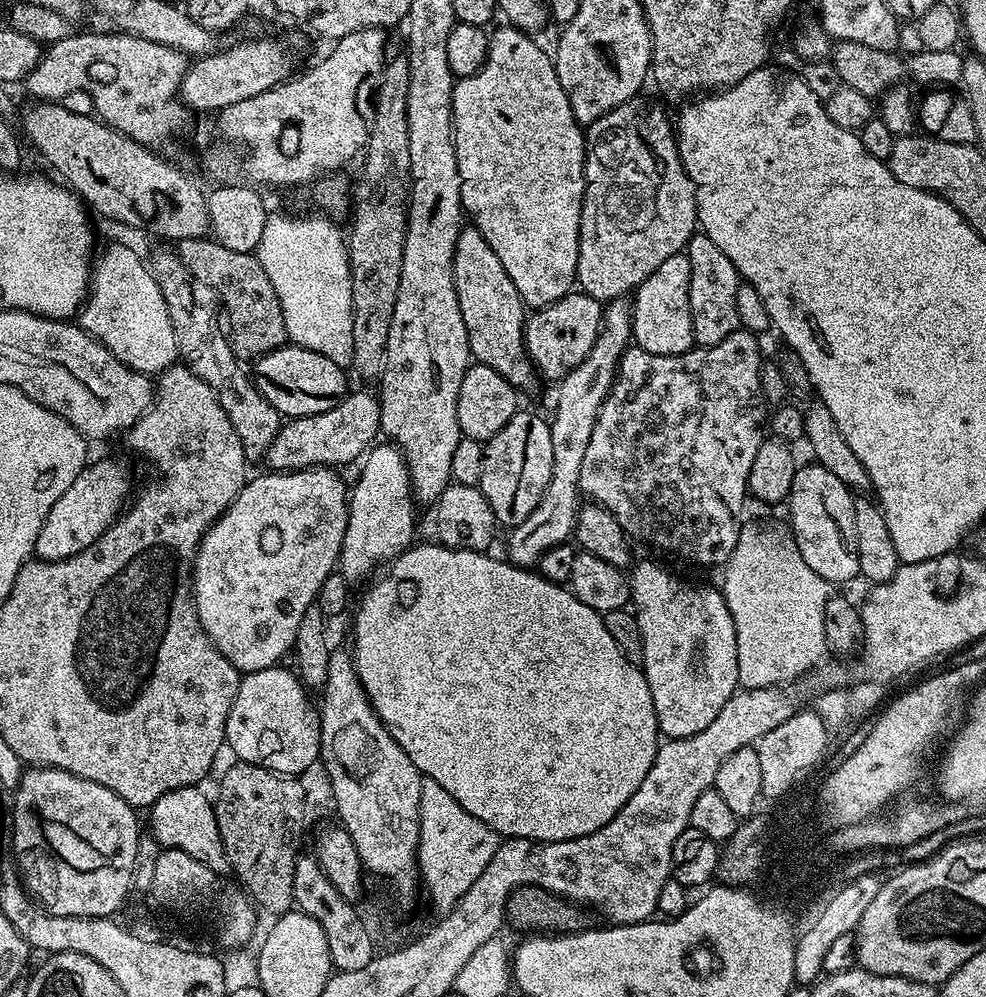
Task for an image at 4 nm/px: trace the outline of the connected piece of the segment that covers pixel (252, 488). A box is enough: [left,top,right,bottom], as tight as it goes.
[190,466,349,674]

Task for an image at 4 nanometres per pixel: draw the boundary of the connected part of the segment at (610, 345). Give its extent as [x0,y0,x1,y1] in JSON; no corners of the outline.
[507,298,632,569]

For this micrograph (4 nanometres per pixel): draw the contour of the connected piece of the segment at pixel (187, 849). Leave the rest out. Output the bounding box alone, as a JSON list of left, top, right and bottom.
[147,786,229,877]

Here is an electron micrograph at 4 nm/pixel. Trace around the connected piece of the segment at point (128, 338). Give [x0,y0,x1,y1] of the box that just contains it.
[78,244,180,378]

